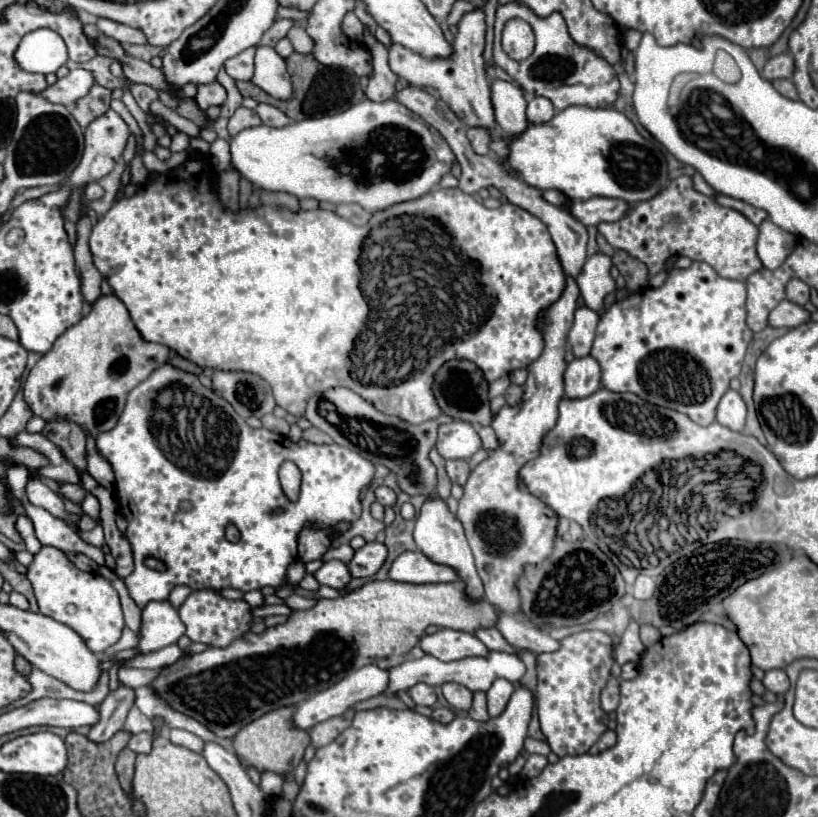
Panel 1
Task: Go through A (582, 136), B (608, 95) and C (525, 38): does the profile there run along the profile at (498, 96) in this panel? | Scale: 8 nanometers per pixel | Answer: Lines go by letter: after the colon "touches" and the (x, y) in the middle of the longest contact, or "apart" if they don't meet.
A: touches (516, 134)
B: touches (521, 88)
C: apart

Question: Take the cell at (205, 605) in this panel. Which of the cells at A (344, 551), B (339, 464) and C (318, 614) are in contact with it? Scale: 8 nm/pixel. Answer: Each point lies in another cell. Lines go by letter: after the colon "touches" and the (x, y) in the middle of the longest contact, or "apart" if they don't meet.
A: apart
B: touches (206, 588)
C: touches (231, 641)

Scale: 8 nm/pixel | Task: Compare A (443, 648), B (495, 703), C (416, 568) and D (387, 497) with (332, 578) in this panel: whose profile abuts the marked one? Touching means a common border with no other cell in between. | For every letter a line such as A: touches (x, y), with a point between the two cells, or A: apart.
A: apart
B: apart
C: apart
D: apart

